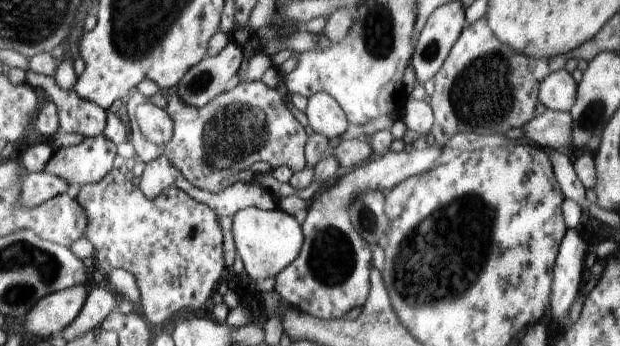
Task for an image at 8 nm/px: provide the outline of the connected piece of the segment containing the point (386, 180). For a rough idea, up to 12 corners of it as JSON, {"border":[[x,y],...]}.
{"border":[[390,151],[341,172],[301,223],[300,255],[273,290],[323,320],[371,288],[372,249],[349,207],[396,188],[441,152]]}

